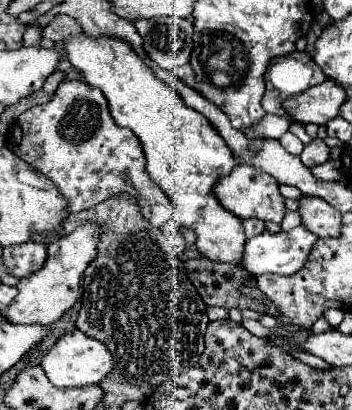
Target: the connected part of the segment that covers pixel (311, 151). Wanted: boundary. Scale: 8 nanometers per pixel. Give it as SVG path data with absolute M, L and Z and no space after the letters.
M317 139L317 141L311 141L309 145L305 145L303 153L301 153L301 161L305 161L305 165L309 167L315 167L315 165L321 165L329 159L329 147L325 145L323 139Z

